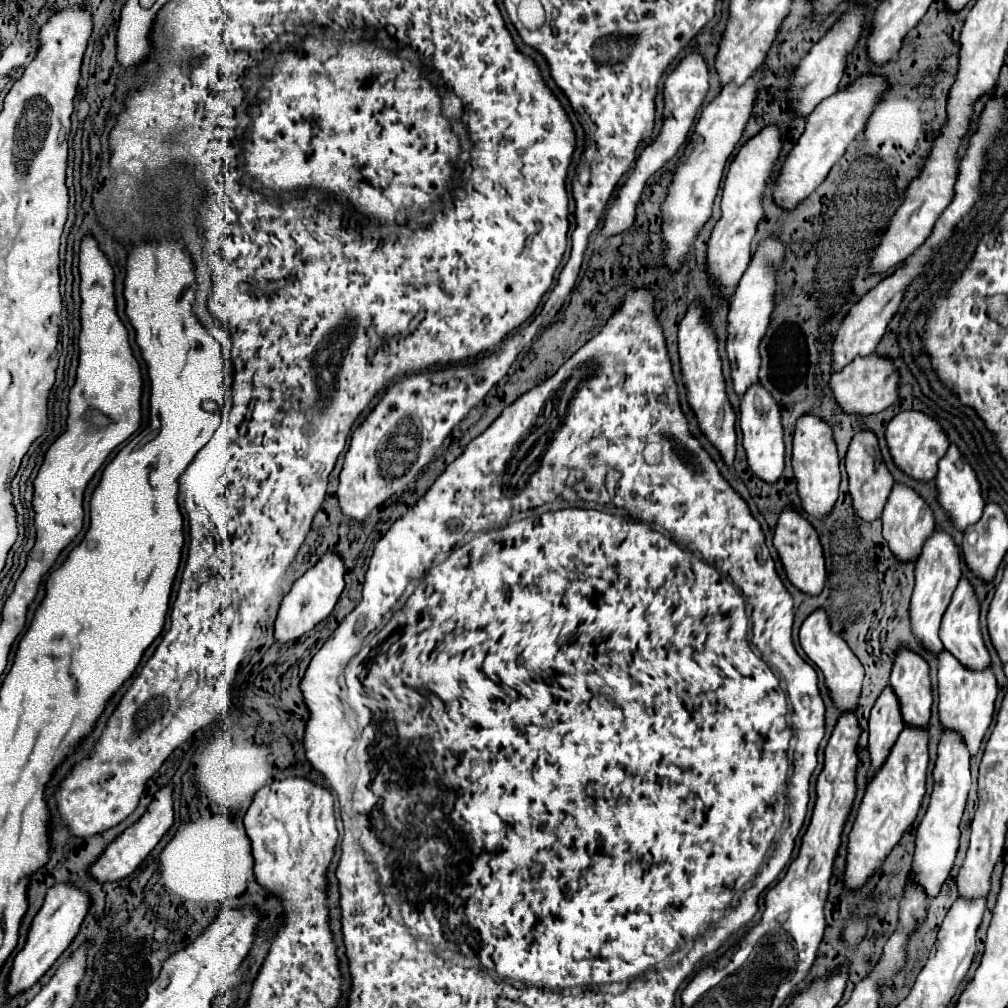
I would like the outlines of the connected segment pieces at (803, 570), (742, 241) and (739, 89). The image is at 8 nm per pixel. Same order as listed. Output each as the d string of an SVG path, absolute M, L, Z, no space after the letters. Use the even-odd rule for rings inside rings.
M788 503L778 517L778 523L774 529L774 547L778 549L780 561L786 569L792 585L796 585L798 589L802 589L810 595L818 595L826 581L824 551L822 551L822 545L818 539L818 531L808 523L806 517L802 517L802 513L792 503Z
M772 123L764 127L758 135L748 139L738 151L730 165L728 177L724 181L722 193L722 217L716 223L712 237L708 241L708 271L712 283L720 287L722 297L732 297L734 287L750 263L750 247L756 233L756 225L764 215L764 191L774 175L774 167L782 153L782 129Z
M758 67L744 85L736 85L734 81L722 87L720 95L708 103L696 123L696 129L690 137L690 143L684 149L684 155L680 157L680 163L676 167L672 185L668 187L668 197L662 205L664 213L664 243L666 243L666 265L670 269L678 269L680 261L686 257L690 243L698 235L700 227L708 221L712 215L712 201L718 193L718 185L722 179L724 165L734 151L736 143L740 141L740 135L744 133L748 119L752 117L754 103L758 99L758 93L762 91L762 83L766 79L766 71Z

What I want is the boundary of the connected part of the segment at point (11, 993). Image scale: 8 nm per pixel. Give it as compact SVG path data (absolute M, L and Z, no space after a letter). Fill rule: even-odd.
M54 885L46 893L46 901L42 909L36 913L30 929L28 929L28 939L24 949L14 957L10 975L8 975L8 985L6 985L6 995L12 999L18 993L30 989L34 983L40 981L40 977L54 965L54 961L66 951L66 947L72 943L76 937L80 923L88 911L90 899L84 891L72 887L72 885Z

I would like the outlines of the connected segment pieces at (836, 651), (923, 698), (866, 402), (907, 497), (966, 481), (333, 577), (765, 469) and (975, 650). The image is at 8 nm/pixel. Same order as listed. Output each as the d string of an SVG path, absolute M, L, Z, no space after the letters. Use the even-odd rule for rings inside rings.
M816 609L800 627L800 645L806 651L806 655L822 669L824 677L826 677L826 687L836 703L836 707L840 711L846 709L856 709L858 705L858 697L860 697L860 689L862 689L862 679L864 679L864 667L858 661L858 657L854 655L854 651L848 647L848 643L842 639L842 635L836 635L832 631L832 623L830 623L830 615L826 613L826 609Z
M900 645L896 651L890 685L900 699L904 723L926 727L932 707L928 661L914 649Z
M880 353L856 357L854 363L848 363L842 371L834 371L830 379L834 397L838 399L840 407L852 413L862 413L862 415L878 413L894 405L900 393L898 383L900 383L900 371L896 369L894 359L890 355L880 355Z
M894 483L888 495L888 501L884 505L884 511L882 511L882 525L884 525L884 539L888 541L892 553L900 561L910 561L920 555L924 539L934 529L934 513L930 505L912 487L904 483Z
M952 445L948 449L948 453L940 459L936 485L938 485L938 501L950 513L950 517L954 519L954 525L958 529L964 531L968 525L976 523L982 517L984 499L982 499L982 489L980 489L976 471L972 469L972 465L966 461L966 457L962 455L962 451L956 445Z
M328 553L314 567L310 567L292 585L290 593L282 599L278 619L276 619L276 631L274 631L276 641L278 643L294 643L304 633L312 631L320 621L324 621L332 613L342 589L344 589L344 563L338 555Z
M750 385L740 403L740 429L744 435L744 449L748 455L748 465L760 479L774 483L784 471L784 427L782 427L782 407L774 395L762 385Z
M962 577L952 595L952 601L944 613L942 627L940 627L940 639L944 643L944 649L952 651L952 655L956 655L956 659L970 669L982 669L982 667L986 667L986 663L990 663L990 653L988 653L988 647L982 637L982 629L980 629L980 607L982 607L982 603L980 603L972 583L966 577Z

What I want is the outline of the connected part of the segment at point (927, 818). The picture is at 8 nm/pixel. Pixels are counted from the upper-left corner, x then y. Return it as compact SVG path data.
M942 731L942 739L938 743L938 759L934 767L934 791L930 797L928 811L916 829L916 851L914 851L914 863L912 873L916 879L920 879L922 887L926 887L926 895L932 899L940 891L942 883L946 881L954 857L958 851L958 839L960 839L960 819L966 805L966 797L970 791L970 753L968 747L958 735L958 731Z

